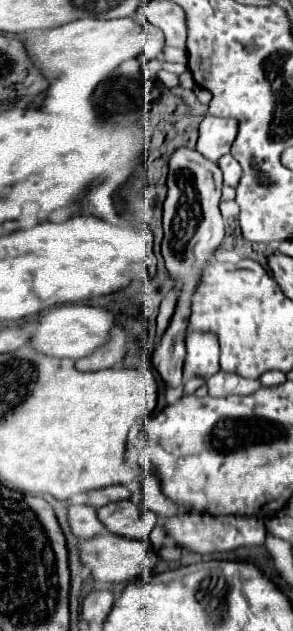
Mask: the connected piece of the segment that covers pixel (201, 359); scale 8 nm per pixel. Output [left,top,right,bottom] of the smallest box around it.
[183,333,219,379]

